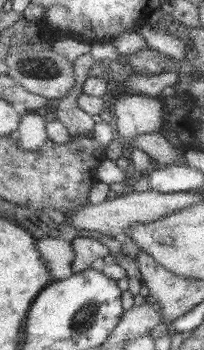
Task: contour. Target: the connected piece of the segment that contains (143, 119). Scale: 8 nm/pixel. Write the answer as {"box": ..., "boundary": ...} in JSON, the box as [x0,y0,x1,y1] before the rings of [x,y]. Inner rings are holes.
{"box":[112,94,165,144],"boundary":[[[122,94],[112,109],[118,134],[127,144],[137,136],[163,130],[165,106],[159,97]]]}

